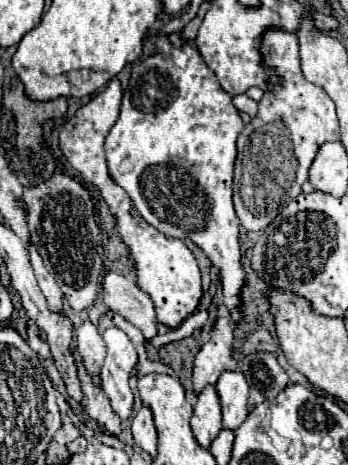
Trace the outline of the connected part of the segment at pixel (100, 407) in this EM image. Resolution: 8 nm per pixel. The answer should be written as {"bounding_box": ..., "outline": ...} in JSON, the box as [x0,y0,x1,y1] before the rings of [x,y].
{"bounding_box":[74,351,120,435],"outline":[[[74,351],[74,359],[76,359],[76,365],[78,365],[78,375],[80,375],[80,381],[82,381],[82,391],[84,391],[84,397],[86,397],[86,413],[94,419],[94,421],[98,421],[100,425],[104,425],[106,427],[106,431],[108,433],[112,433],[112,435],[118,435],[120,433],[120,417],[116,417],[116,413],[112,411],[112,407],[110,407],[110,401],[108,401],[108,397],[106,397],[106,393],[102,391],[102,387],[96,387],[92,381],[90,381],[90,377],[88,377],[88,373],[86,373],[86,369],[84,369],[84,365],[82,365],[82,361],[80,361],[80,355]]]}

